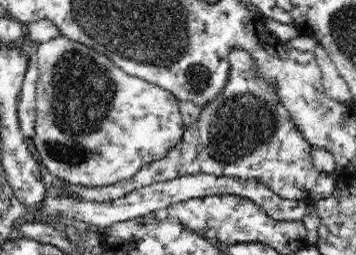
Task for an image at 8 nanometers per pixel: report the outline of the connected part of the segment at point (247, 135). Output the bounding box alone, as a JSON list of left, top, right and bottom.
[65,47,339,204]

